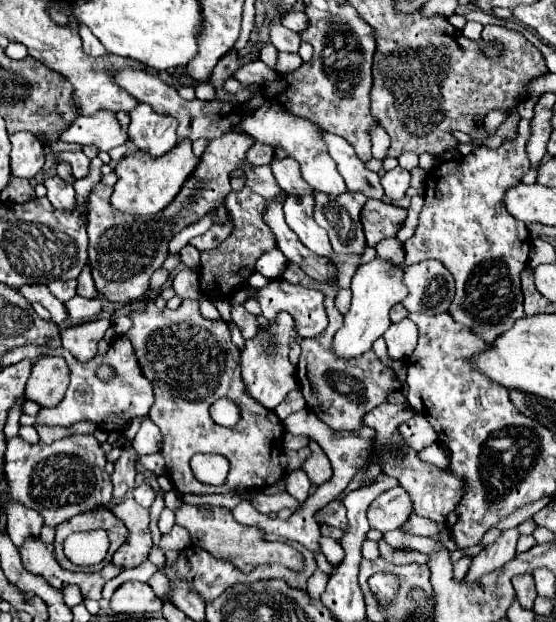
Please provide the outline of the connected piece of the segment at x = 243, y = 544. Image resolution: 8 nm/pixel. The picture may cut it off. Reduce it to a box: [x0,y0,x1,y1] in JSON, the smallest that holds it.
[177,505,303,573]

